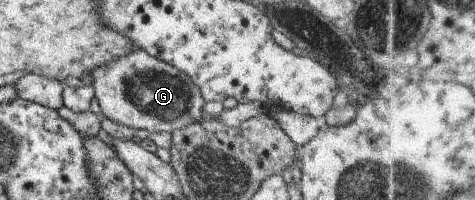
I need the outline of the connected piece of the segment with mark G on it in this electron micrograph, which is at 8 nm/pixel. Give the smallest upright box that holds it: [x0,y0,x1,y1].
[90,49,207,134]

